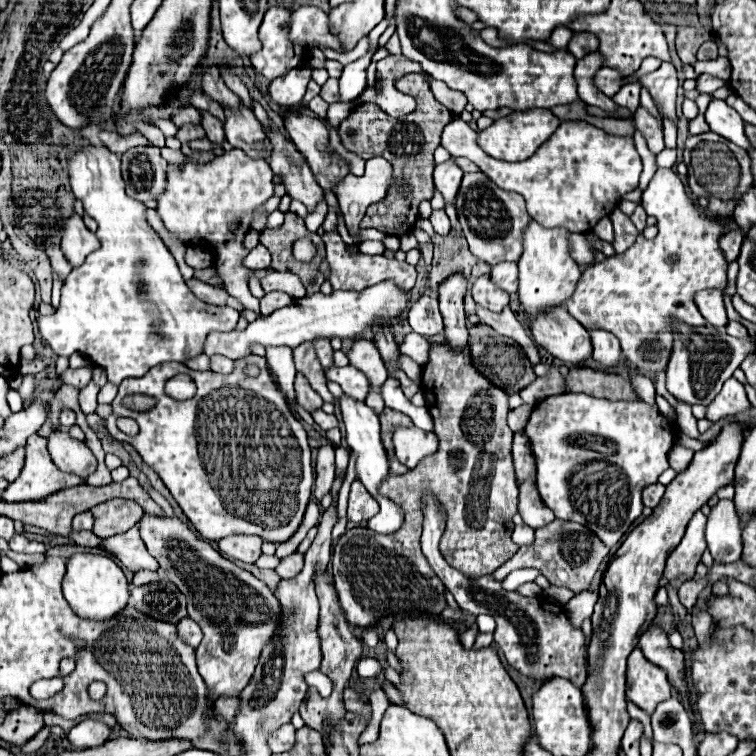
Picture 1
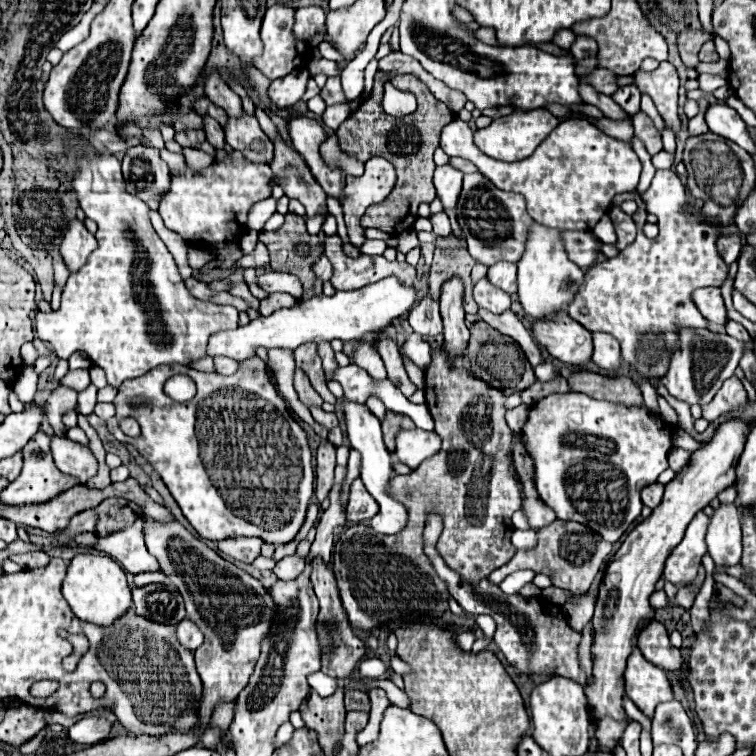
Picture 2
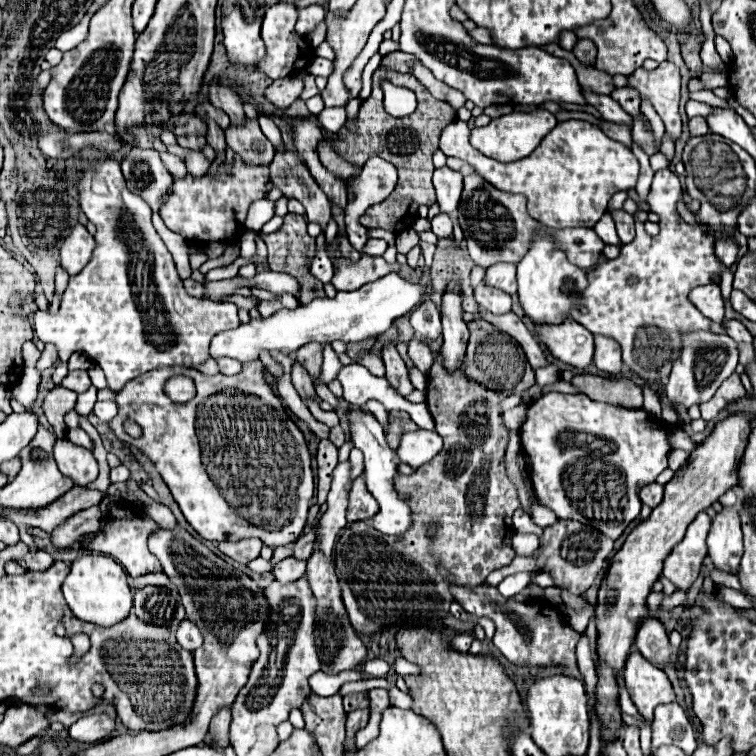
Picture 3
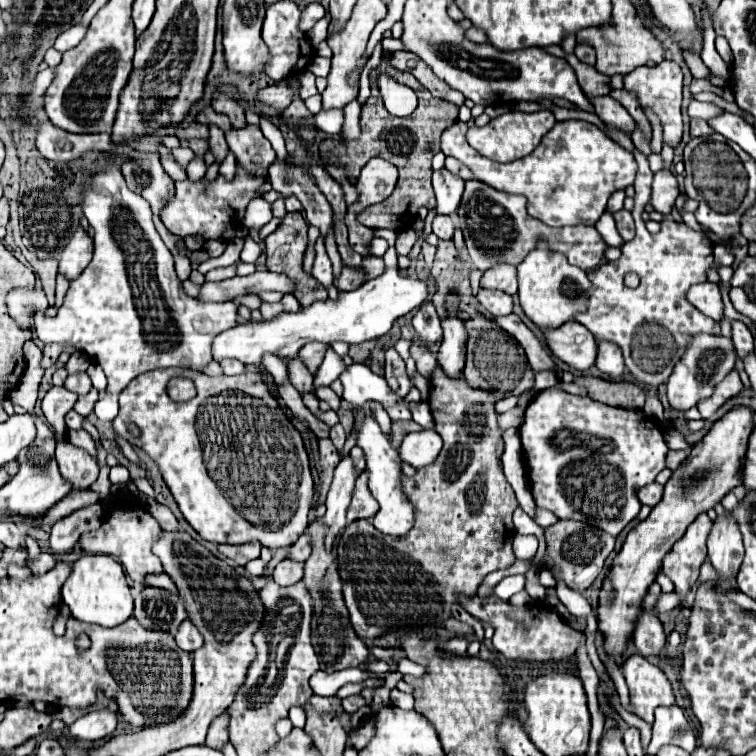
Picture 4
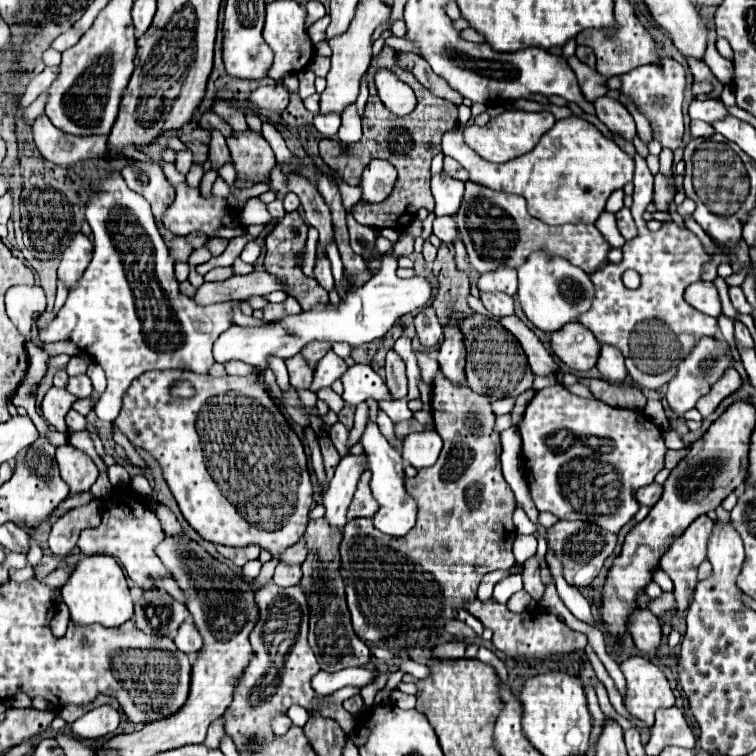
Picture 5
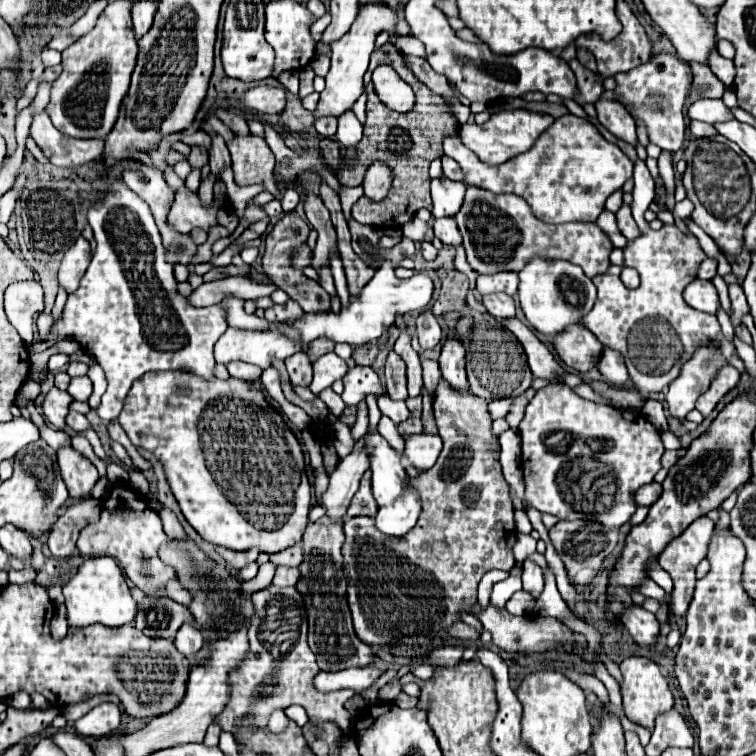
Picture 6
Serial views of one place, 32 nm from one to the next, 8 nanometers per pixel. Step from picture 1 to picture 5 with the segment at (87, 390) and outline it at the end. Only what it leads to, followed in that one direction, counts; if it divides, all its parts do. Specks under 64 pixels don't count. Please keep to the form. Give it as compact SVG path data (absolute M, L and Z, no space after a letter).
M92 392L92 396L82 398L82 400L76 400L72 408L74 408L76 412L80 412L80 414L84 414L84 416L86 416L86 414L92 410L92 402L94 402L96 398L98 398L98 394L96 394L96 392Z

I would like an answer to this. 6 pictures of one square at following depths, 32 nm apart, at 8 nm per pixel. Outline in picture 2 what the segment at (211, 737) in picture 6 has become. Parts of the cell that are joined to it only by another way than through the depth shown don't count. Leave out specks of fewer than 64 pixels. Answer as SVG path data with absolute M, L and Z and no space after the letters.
M236 700L232 702L220 702L216 708L214 708L214 714L212 714L212 724L220 726L222 732L228 730L232 718L234 718L234 708L236 708Z

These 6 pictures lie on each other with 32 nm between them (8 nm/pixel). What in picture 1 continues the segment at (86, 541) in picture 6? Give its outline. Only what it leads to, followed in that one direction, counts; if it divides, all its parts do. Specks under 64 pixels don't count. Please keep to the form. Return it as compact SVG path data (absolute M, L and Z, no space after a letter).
M134 526L132 530L118 534L116 538L106 538L102 544L104 550L112 552L130 572L138 572L138 570L156 570L158 564L156 560L148 554L138 526Z

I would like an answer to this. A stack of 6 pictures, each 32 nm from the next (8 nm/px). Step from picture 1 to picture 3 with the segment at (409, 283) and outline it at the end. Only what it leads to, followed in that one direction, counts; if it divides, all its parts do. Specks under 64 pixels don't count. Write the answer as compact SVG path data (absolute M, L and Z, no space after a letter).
M338 238L332 240L330 246L326 246L328 256L336 258L334 264L334 278L332 284L336 290L358 290L360 286L374 282L390 272L396 272L404 280L414 278L414 270L408 264L388 264L382 256L362 256L358 262L352 262L340 254L340 242Z

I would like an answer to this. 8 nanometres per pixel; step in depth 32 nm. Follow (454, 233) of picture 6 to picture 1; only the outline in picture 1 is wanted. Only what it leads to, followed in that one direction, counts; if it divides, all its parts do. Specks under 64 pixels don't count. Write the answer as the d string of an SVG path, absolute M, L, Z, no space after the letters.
M434 210L430 216L430 222L432 222L436 234L448 234L450 232L450 220L448 220L444 210Z

